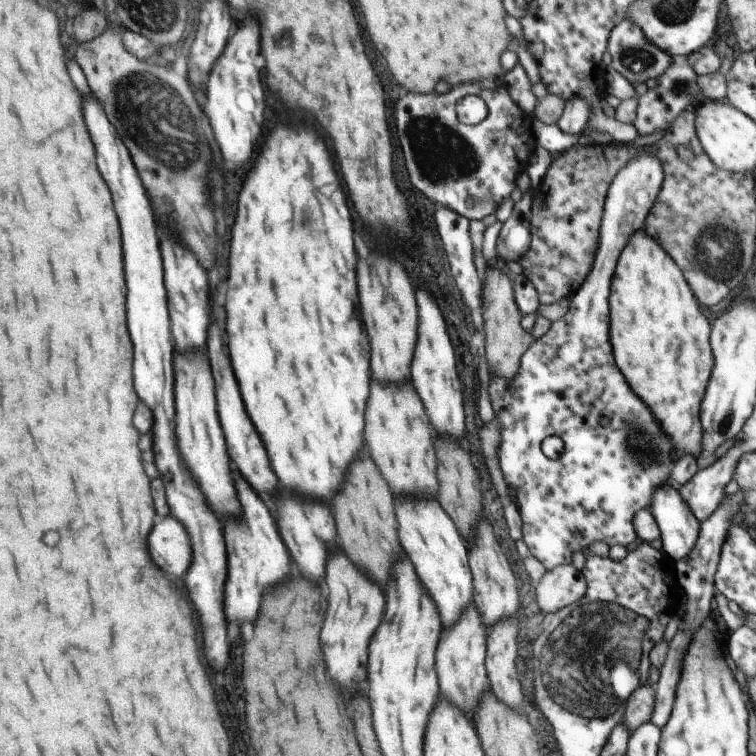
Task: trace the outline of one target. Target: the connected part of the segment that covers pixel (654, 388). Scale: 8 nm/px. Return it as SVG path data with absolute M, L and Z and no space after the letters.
M645 230L633 232L629 242L625 244L621 264L617 264L617 280L613 280L613 356L617 356L617 368L625 372L625 380L633 384L633 392L649 404L649 410L657 416L657 424L665 428L673 456L679 460L685 454L697 454L701 450L701 400L705 400L705 388L709 388L713 370L713 354L707 342L709 322L699 312L673 258Z

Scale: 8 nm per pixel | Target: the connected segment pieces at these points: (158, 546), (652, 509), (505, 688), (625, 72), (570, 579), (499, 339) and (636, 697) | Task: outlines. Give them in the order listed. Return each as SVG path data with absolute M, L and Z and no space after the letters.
M167 516L157 522L149 536L153 560L167 574L185 574L193 562L193 538L189 530L175 518Z
M663 484L657 488L653 500L649 502L649 514L653 516L655 526L661 534L661 548L671 560L679 562L689 552L693 552L701 528L697 516L693 516L693 512L679 496L677 486Z
M505 618L487 628L487 676L491 692L509 708L521 708L521 686L515 672L517 620Z
M629 18L621 20L621 24L613 28L609 36L609 56L611 56L611 68L617 70L629 84L645 84L645 80L649 78L657 80L657 76L661 76L663 70L667 70L667 66L671 64L671 58L657 46L653 46L641 32L641 26L633 24L633 20Z
M561 564L547 570L535 586L535 600L543 614L555 614L557 610L577 604L585 596L587 582L579 570L571 564Z
M487 266L487 280L483 284L483 328L485 328L485 362L487 370L495 378L513 380L519 374L521 358L533 346L533 336L523 332L525 328L519 326L519 306L513 302L515 290L511 290L511 282L497 272L497 268Z
M641 684L635 688L629 698L623 702L623 724L627 726L629 734L637 730L641 724L651 722L653 708L657 704L657 690L655 686Z

